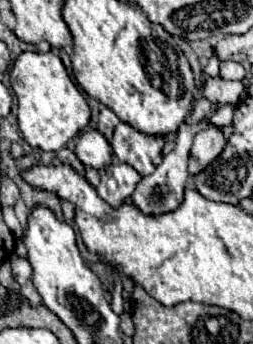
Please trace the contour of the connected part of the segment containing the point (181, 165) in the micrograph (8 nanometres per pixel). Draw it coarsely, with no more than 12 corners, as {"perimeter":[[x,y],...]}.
{"perimeter":[[209,121],[181,123],[175,149],[131,195],[143,213],[177,209],[189,181],[195,133]]}

